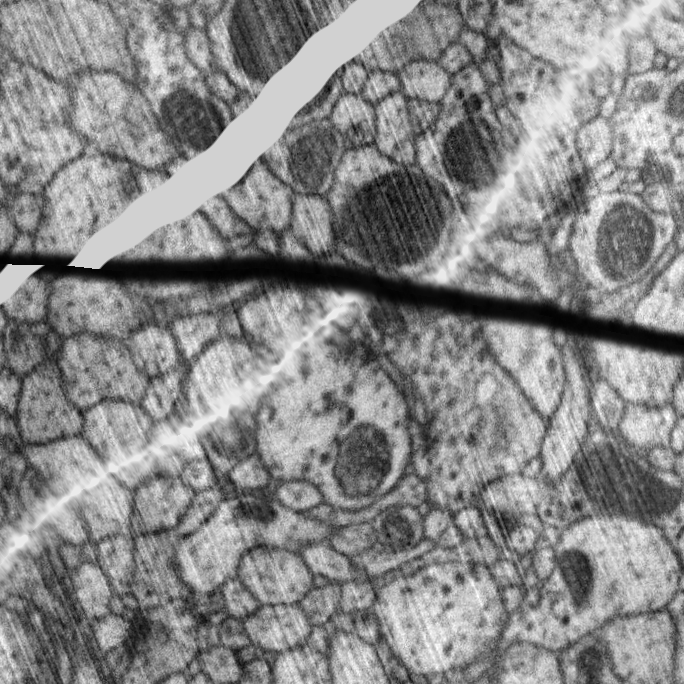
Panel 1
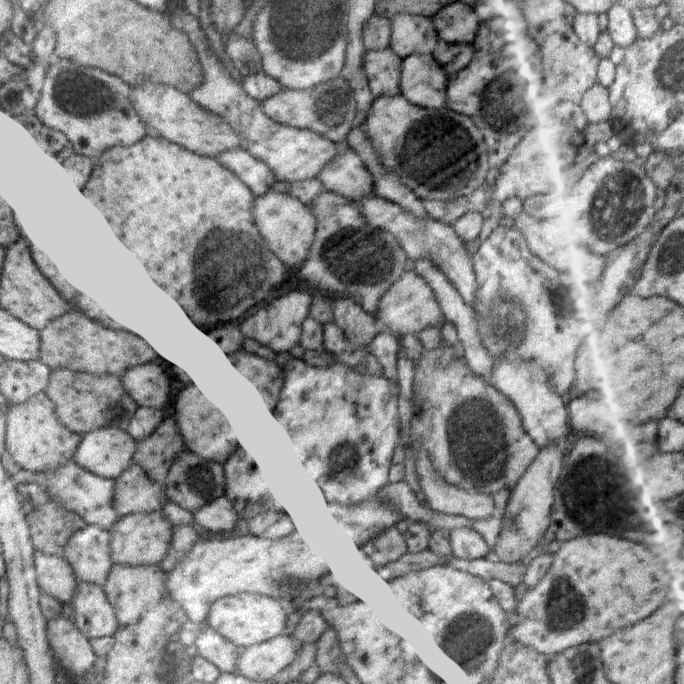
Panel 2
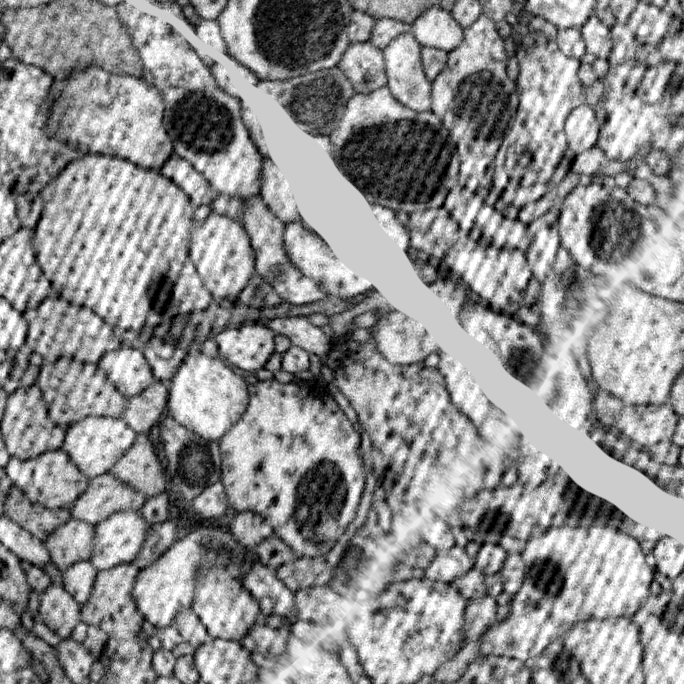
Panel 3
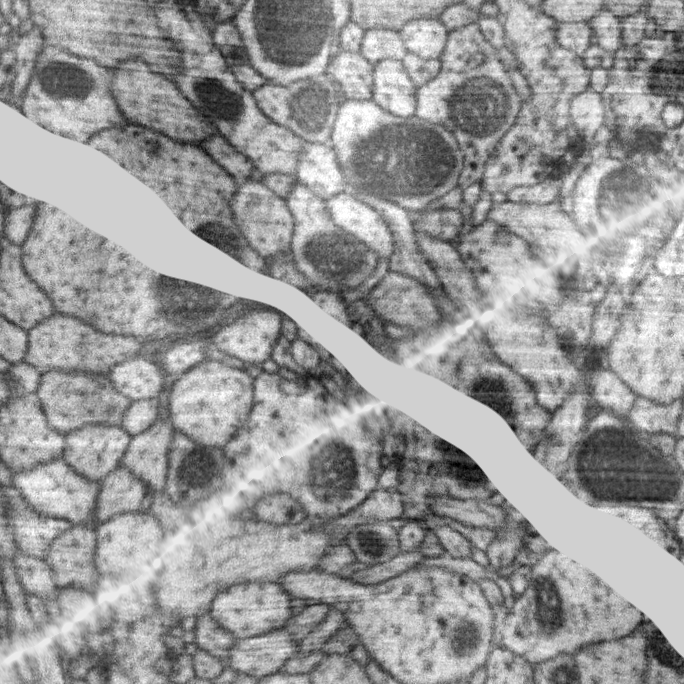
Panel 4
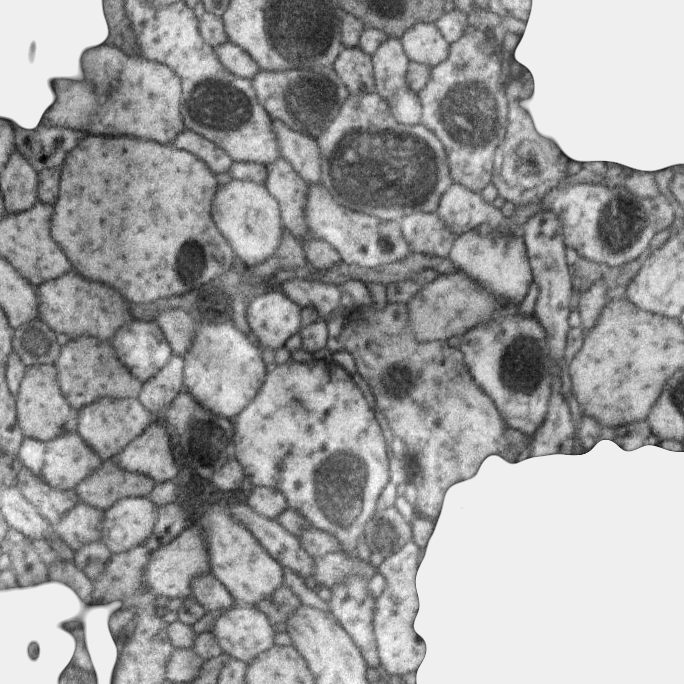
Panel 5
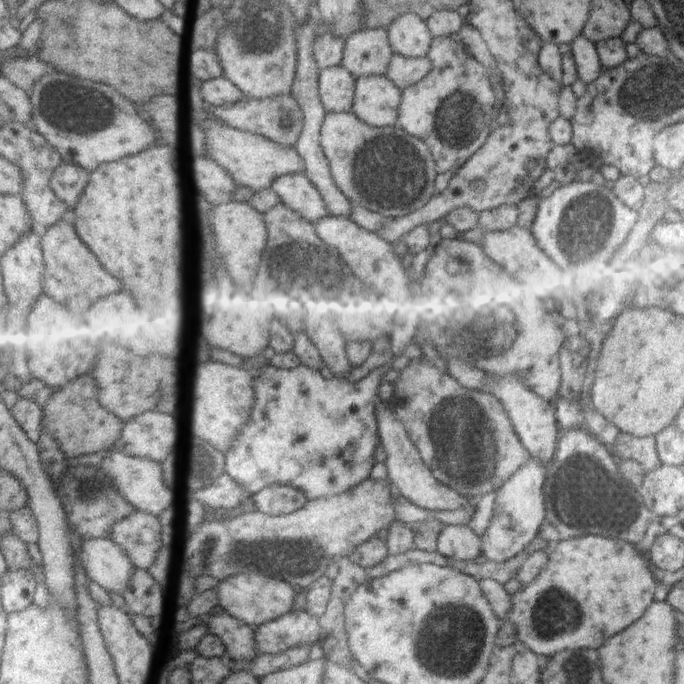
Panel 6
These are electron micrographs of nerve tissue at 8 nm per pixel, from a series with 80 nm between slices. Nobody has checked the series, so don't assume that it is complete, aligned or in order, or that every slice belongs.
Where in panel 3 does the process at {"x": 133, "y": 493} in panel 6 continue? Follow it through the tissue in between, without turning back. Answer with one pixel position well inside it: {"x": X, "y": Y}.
{"x": 53, "y": 482}

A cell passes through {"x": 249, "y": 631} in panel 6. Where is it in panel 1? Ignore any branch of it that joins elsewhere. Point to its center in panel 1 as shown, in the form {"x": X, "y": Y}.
{"x": 239, "y": 603}

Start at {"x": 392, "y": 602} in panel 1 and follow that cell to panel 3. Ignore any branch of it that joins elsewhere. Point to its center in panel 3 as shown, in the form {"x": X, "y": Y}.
{"x": 410, "y": 632}

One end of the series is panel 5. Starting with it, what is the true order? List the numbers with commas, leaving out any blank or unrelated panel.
5, 3, 1, 4, 2, 6

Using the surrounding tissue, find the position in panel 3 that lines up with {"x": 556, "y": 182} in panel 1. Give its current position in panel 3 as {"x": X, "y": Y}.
{"x": 545, "y": 167}

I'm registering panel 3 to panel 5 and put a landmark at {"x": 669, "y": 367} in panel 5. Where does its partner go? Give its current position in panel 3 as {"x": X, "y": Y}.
{"x": 683, "y": 350}

